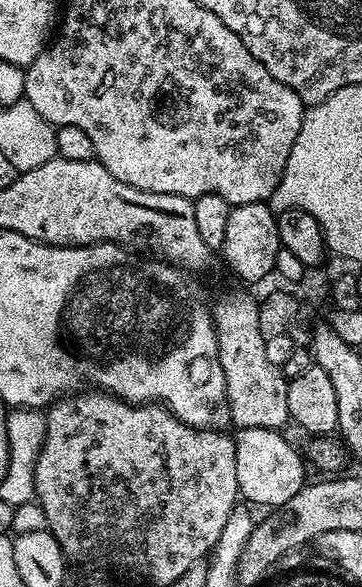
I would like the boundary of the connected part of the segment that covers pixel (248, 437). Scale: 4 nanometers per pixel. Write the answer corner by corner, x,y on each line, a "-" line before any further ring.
265,428
238,429
234,435
239,493
250,505
283,506
306,483
304,457
284,436
278,430

